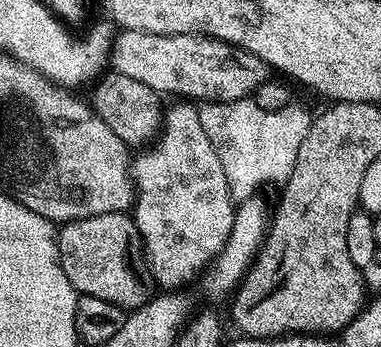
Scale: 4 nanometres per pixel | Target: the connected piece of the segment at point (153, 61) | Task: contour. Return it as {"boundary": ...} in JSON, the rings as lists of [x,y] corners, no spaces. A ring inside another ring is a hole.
{"boundary":[[[128,30],[118,31],[114,35],[111,68],[119,74],[127,74],[127,78],[136,78],[138,82],[144,82],[147,86],[151,86],[151,90],[162,94],[170,92],[171,95],[177,96],[173,98],[188,98],[193,102],[214,104],[229,104],[232,100],[252,97],[255,89],[271,76],[271,69],[263,62],[263,58],[242,48],[236,48],[226,40],[215,40],[211,36],[200,34],[160,36],[150,32],[130,32]]]}

